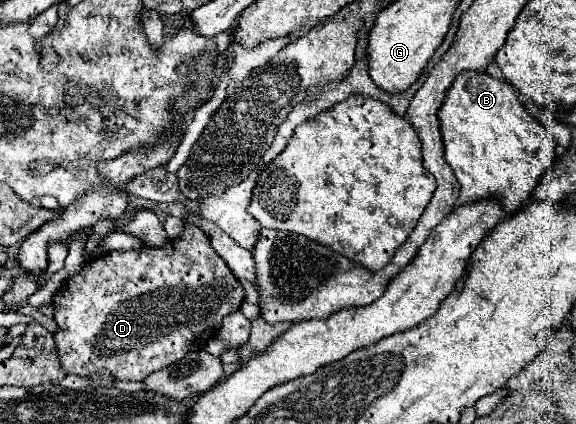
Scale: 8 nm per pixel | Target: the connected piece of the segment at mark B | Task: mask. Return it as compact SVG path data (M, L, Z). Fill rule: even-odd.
M461 72L439 112L445 160L453 168L461 194L457 204L497 198L507 214L515 214L533 194L541 174L553 164L557 142L517 100L517 90L489 74Z

